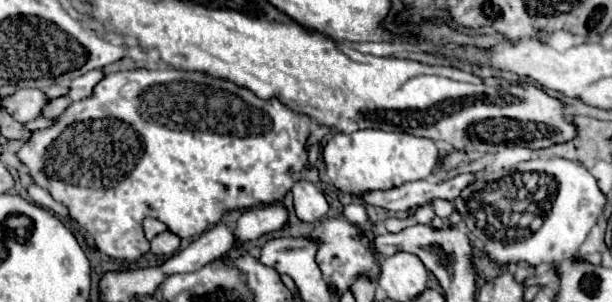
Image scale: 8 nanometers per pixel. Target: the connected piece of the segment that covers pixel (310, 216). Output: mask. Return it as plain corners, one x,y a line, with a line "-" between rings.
299,181
291,189
293,203
295,203
295,215
303,223
315,223
317,219
323,219
329,211
327,199
321,193
321,189
309,181

